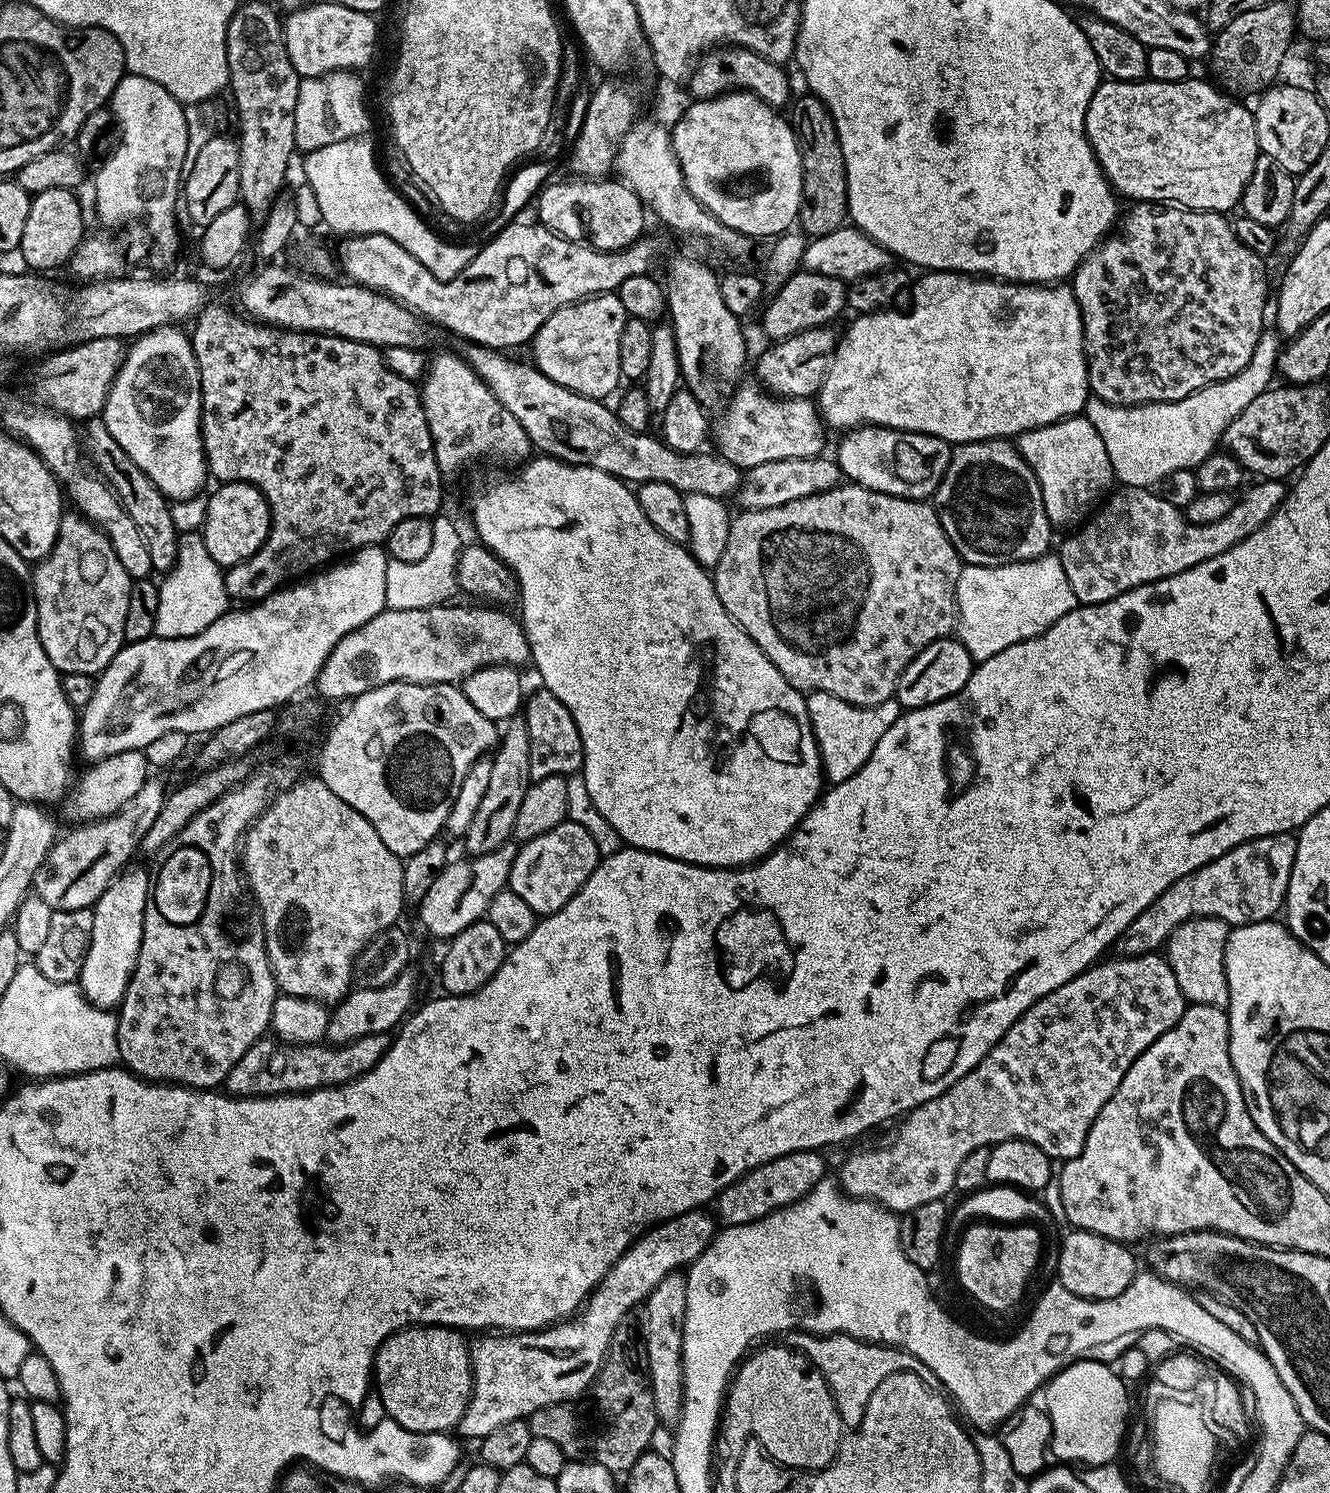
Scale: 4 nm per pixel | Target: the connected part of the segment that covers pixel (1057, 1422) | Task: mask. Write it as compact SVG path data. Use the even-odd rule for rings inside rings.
M1091 1360L1079 1361L1051 1386L1048 1405L1060 1461L1076 1457L1087 1464L1089 1461L1107 1460L1115 1452L1120 1427L1123 1427L1125 1395L1119 1381L1106 1367L1100 1367Z

